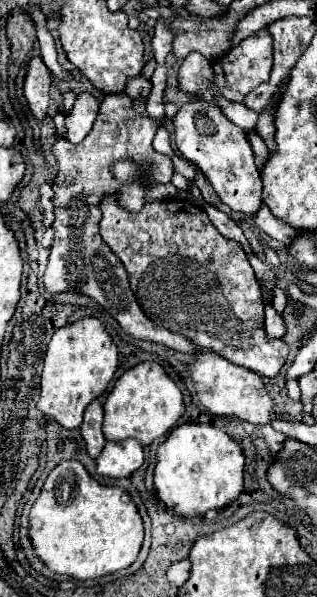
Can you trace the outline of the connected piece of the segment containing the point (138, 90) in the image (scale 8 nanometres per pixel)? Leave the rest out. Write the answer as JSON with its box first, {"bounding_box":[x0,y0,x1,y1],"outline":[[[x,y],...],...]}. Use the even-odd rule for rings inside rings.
{"bounding_box":[125,74,151,98],"outline":[[[141,74],[127,80],[127,86],[125,86],[127,96],[131,96],[131,98],[147,98],[149,92],[151,92],[151,82],[145,80]]]}

